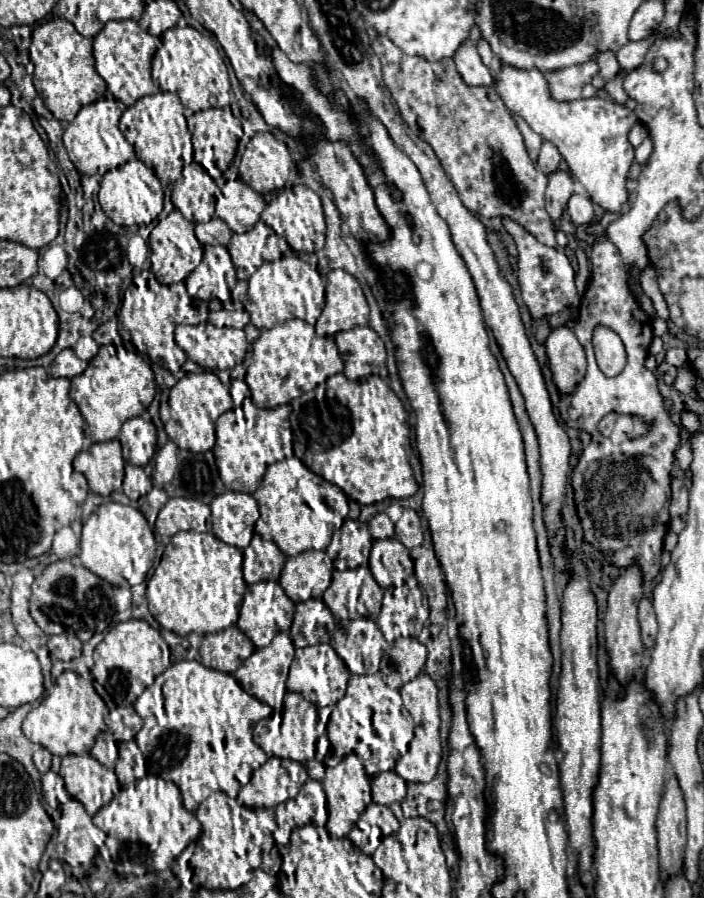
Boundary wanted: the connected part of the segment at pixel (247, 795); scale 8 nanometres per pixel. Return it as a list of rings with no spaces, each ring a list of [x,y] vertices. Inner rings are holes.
[[[273,756],[263,766],[259,766],[259,770],[255,770],[255,774],[251,776],[251,782],[243,786],[243,790],[239,790],[237,802],[249,808],[275,808],[277,804],[287,802],[298,794],[303,784],[295,788],[293,778],[299,780],[301,776],[304,784],[309,776],[302,763],[287,764],[287,770],[285,770],[281,766],[281,760]],[[301,768],[303,768],[303,774],[301,774]],[[289,792],[295,796],[289,798]]]

